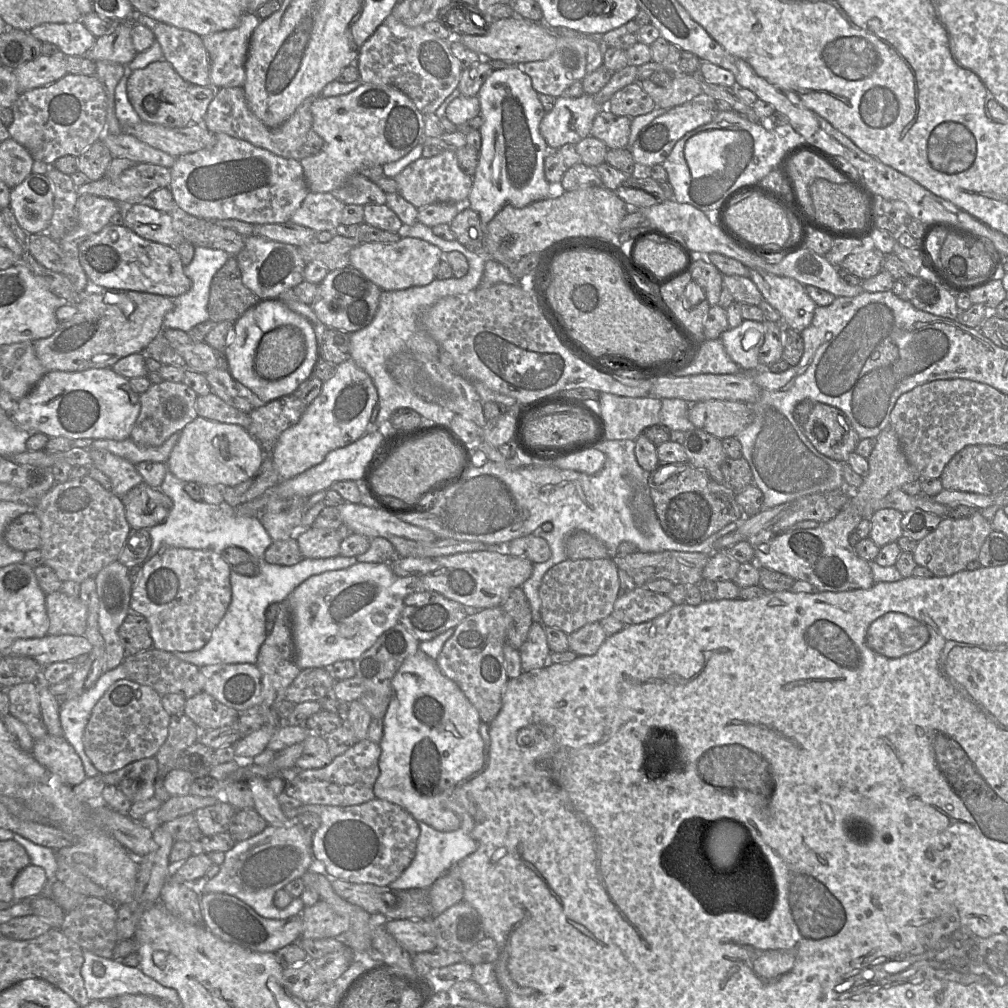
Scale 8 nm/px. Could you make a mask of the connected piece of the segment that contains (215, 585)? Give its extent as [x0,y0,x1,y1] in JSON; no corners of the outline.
[130,547,232,652]

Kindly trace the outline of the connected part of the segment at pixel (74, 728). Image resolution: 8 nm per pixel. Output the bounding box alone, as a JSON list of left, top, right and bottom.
[59,662,127,777]

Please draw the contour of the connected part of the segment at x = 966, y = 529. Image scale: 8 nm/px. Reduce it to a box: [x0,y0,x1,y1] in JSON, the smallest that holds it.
[913,510,993,577]

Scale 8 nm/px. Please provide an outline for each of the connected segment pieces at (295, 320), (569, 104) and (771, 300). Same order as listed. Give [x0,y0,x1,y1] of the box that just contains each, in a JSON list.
[[254,301,317,351],[539,93,601,150],[749,270,817,334]]

